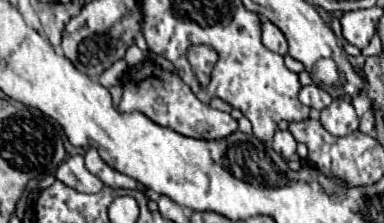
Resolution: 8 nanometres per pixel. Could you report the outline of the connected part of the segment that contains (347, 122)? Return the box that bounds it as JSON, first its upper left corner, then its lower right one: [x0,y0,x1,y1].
[321,98,359,136]

